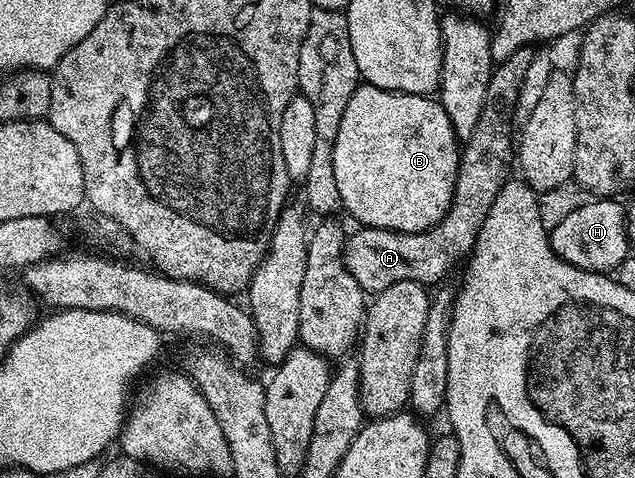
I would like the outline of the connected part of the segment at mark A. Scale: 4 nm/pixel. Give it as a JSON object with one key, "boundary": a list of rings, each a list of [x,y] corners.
{"boundary":[[[523,46],[518,48],[518,52],[506,56],[506,60],[493,65],[490,84],[486,88],[486,104],[482,104],[482,116],[478,116],[478,124],[474,128],[474,132],[470,132],[470,136],[463,139],[462,142],[460,171],[456,177],[452,207],[444,213],[443,220],[431,226],[429,230],[419,230],[413,234],[407,234],[401,230],[379,230],[370,226],[357,229],[357,234],[349,233],[347,235],[344,244],[344,263],[350,276],[354,276],[354,280],[358,280],[358,284],[364,289],[365,295],[381,294],[383,290],[390,288],[390,284],[402,284],[402,280],[421,284],[436,282],[455,264],[456,257],[464,260],[472,253],[474,244],[478,240],[478,232],[482,228],[494,200],[504,187],[509,185],[508,173],[514,170],[514,119],[512,113],[520,95],[522,80],[526,80],[526,72],[533,53],[532,46]]]}

